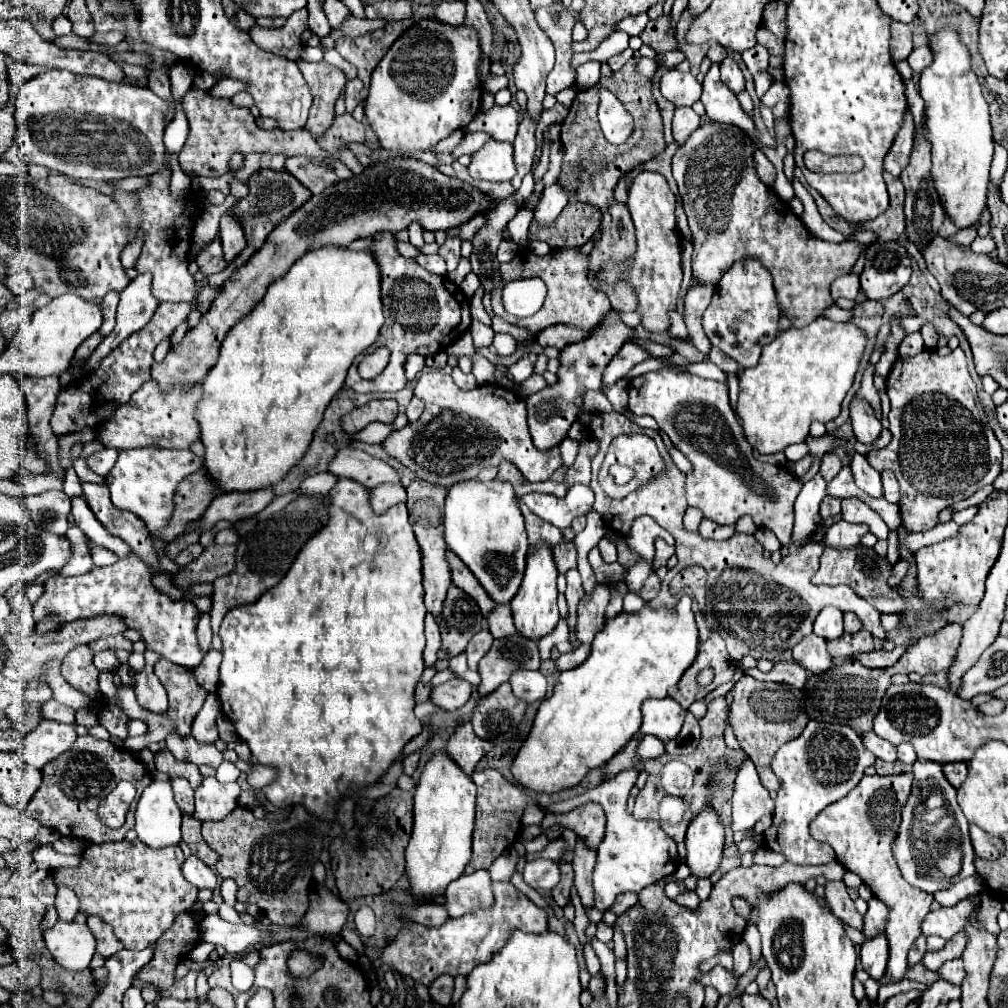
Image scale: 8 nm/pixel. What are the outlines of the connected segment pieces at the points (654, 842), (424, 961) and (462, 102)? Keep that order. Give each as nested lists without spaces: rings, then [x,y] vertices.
[[[625,769],[613,775],[611,779],[603,781],[599,787],[587,791],[585,795],[579,795],[575,799],[569,799],[554,803],[544,810],[544,814],[568,813],[583,806],[585,799],[593,799],[603,805],[607,815],[607,827],[605,837],[597,849],[597,865],[593,871],[593,891],[595,891],[595,903],[593,907],[597,911],[607,911],[619,893],[639,893],[643,887],[653,885],[655,881],[669,877],[675,873],[679,865],[679,853],[675,841],[663,831],[659,821],[655,819],[635,819],[627,811],[627,800],[632,787],[635,785],[639,769]]]
[[[493,883],[491,909],[477,909],[457,919],[449,917],[441,927],[425,927],[407,921],[401,927],[395,941],[391,941],[383,949],[381,959],[401,975],[409,975],[415,981],[429,987],[431,981],[443,973],[449,973],[453,977],[469,975],[477,963],[489,961],[491,955],[505,945],[511,931],[521,929],[527,933],[543,933],[547,931],[547,927],[549,927],[549,913],[545,907],[537,907],[511,883]]]
[[[437,19],[413,23],[385,53],[373,71],[365,115],[381,145],[393,151],[427,151],[453,131],[465,129],[481,107],[481,43],[471,25],[447,25]]]

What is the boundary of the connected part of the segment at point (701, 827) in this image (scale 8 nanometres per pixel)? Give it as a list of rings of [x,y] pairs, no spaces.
[[[703,809],[687,829],[687,867],[695,877],[709,877],[721,863],[725,827],[717,809]]]

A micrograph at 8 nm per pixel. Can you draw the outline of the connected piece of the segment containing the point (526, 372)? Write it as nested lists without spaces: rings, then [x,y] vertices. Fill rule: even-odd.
[[[531,353],[531,355],[527,355],[527,357],[521,357],[515,365],[509,367],[509,373],[513,375],[515,381],[525,381],[529,375],[533,375],[535,361],[537,361],[537,355],[535,355],[535,353]]]

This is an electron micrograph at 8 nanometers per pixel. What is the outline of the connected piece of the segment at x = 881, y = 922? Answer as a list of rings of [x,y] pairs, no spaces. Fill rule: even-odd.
[[[873,897],[873,899],[869,901],[869,909],[867,909],[867,913],[863,915],[863,919],[865,919],[863,935],[865,940],[871,939],[875,937],[879,931],[883,931],[883,929],[885,929],[887,907],[885,907],[877,897]]]

